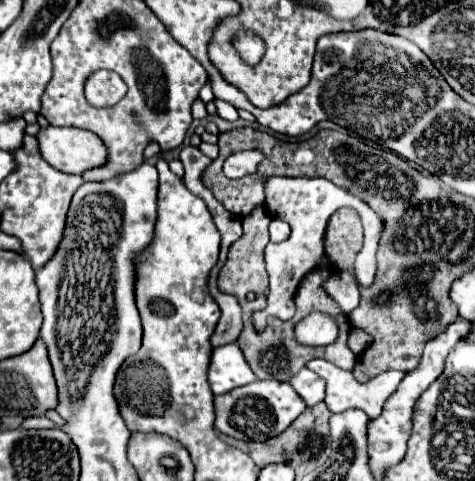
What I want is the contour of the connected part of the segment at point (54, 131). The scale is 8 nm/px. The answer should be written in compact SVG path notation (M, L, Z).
M47 126L37 134L43 160L67 174L81 174L101 166L107 158L105 144L89 130Z

